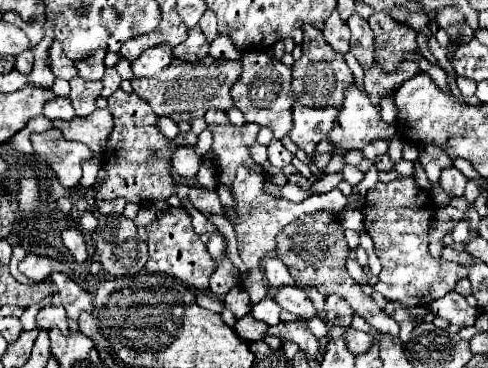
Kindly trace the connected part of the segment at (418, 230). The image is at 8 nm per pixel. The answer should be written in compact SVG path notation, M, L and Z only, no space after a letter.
M413 176L397 178L389 184L379 182L375 188L367 190L367 202L365 202L365 232L373 238L375 252L383 264L383 270L379 274L379 284L375 284L375 292L379 292L387 300L397 300L403 306L429 306L435 298L441 298L443 294L449 294L455 290L455 284L463 278L467 278L467 270L461 264L447 262L443 258L435 260L429 254L429 230L435 220L435 202L429 198L425 190L421 190L415 184Z

